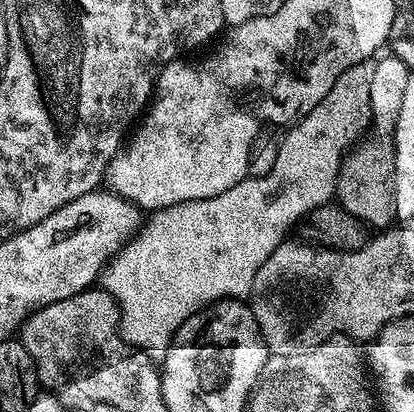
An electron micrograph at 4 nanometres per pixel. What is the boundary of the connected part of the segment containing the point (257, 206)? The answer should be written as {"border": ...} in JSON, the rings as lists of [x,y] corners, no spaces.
{"border":[[[375,59],[363,60],[354,66],[350,66],[350,70],[346,70],[340,75],[338,82],[334,82],[334,86],[330,86],[330,94],[326,94],[326,98],[322,98],[322,102],[318,102],[318,106],[314,106],[314,110],[310,110],[310,114],[300,117],[295,124],[291,125],[291,127],[283,133],[280,147],[276,150],[274,166],[270,166],[270,170],[265,176],[252,176],[248,180],[243,180],[238,186],[230,186],[230,190],[226,190],[214,198],[202,198],[201,200],[182,202],[181,204],[175,204],[169,208],[162,208],[151,213],[152,221],[150,221],[149,224],[147,221],[147,224],[140,230],[139,234],[134,236],[132,240],[125,245],[123,251],[112,260],[112,263],[109,264],[102,273],[102,287],[105,292],[109,292],[109,294],[115,298],[116,305],[120,308],[120,330],[128,343],[133,344],[136,348],[143,348],[144,353],[147,354],[151,360],[157,362],[163,361],[165,354],[168,352],[168,347],[172,345],[173,340],[176,338],[176,331],[182,327],[184,321],[195,316],[200,309],[208,307],[209,304],[215,304],[217,300],[244,298],[251,293],[252,283],[258,274],[258,270],[262,266],[262,262],[266,262],[266,258],[270,258],[270,254],[276,247],[285,243],[287,236],[284,235],[286,235],[299,220],[301,223],[314,209],[329,203],[329,201],[335,197],[336,180],[340,177],[340,167],[344,165],[350,149],[357,143],[355,140],[367,130],[368,123],[373,123],[374,120],[372,106],[370,104],[370,78],[374,78],[375,65]]]}

